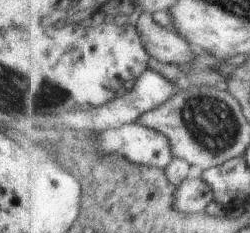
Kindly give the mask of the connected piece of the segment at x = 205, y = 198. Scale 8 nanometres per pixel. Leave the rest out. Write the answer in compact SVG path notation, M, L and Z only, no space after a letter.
M203 178L187 179L177 191L174 206L187 214L201 214L215 200L215 192Z

